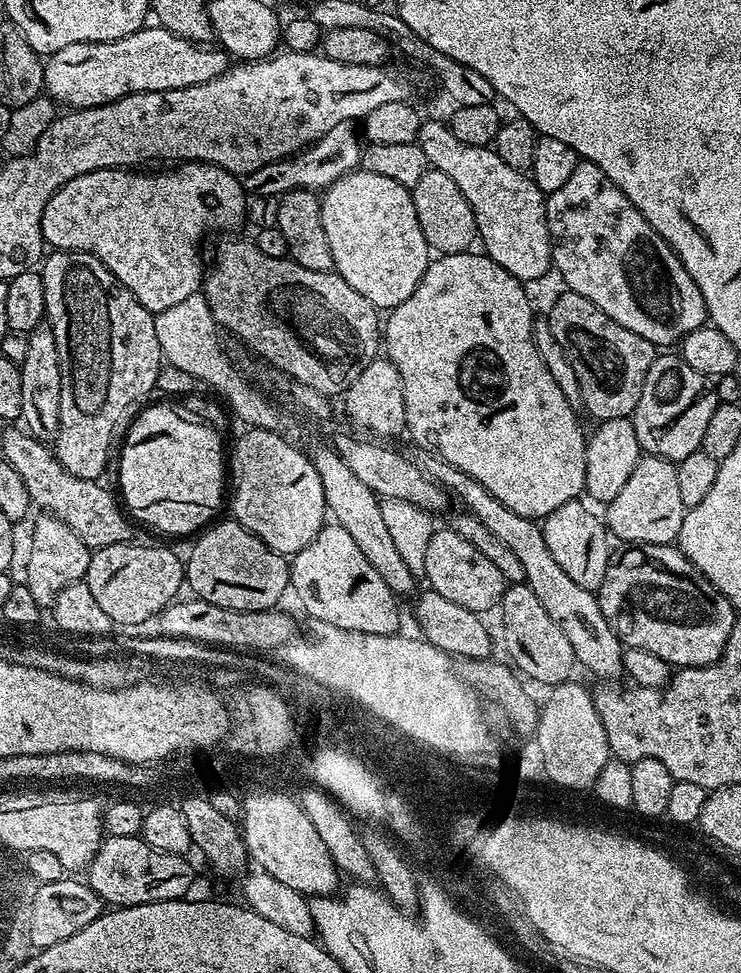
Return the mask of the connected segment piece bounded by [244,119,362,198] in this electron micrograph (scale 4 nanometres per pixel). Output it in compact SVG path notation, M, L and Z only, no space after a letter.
M347 119L338 122L328 130L323 138L309 145L305 150L295 153L291 159L285 158L262 166L252 172L245 181L245 191L252 196L266 198L279 197L294 188L310 189L318 192L334 183L348 172L355 171L360 165L362 134L357 121Z

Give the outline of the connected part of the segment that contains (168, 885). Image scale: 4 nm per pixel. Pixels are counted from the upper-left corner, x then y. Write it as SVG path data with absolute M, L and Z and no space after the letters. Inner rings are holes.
M140 836L101 839L100 848L86 869L86 883L105 905L129 908L159 900L183 900L192 888L192 864L187 855L154 850Z

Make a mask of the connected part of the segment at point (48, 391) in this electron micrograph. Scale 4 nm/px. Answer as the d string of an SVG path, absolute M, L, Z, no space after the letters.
M46 322L39 324L26 336L26 358L18 361L22 374L22 414L20 420L27 432L36 440L55 441L60 429L60 407L62 406L62 366L58 362L58 342L54 342L54 330Z

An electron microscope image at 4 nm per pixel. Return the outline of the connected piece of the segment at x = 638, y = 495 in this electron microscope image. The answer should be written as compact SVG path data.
M641 455L618 498L606 505L606 527L613 537L628 544L670 544L680 539L686 509L680 497L673 461Z

